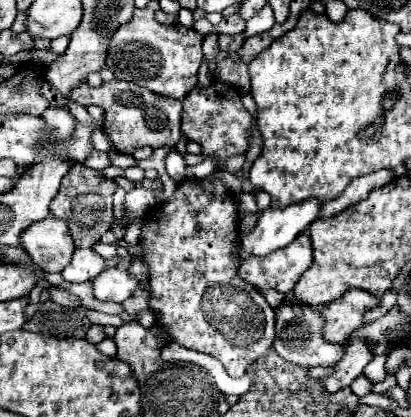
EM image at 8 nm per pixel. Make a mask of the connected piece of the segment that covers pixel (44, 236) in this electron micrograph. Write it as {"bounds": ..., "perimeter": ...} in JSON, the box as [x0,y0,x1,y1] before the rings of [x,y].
{"bounds":[21,218,75,272],"perimeter":[[[45,218],[21,234],[21,246],[45,272],[61,272],[73,256],[75,244],[63,220]]]}

